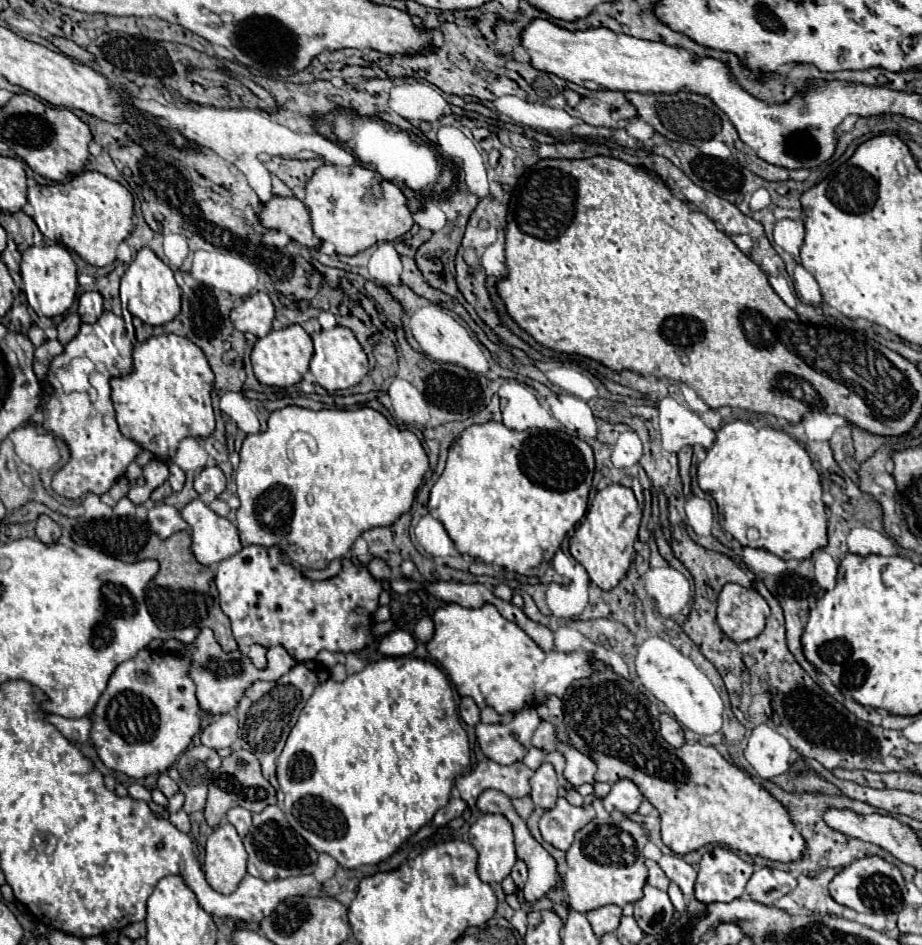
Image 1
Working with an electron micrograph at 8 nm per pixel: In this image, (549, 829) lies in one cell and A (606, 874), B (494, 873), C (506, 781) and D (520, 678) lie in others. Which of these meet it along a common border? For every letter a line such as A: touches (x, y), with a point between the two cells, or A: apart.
A: touches (575, 833)
B: apart
C: apart
D: apart

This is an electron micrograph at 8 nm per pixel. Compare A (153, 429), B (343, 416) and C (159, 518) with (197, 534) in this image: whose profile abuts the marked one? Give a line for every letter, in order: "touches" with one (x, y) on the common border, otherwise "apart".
A: apart
B: touches (238, 533)
C: touches (185, 520)

